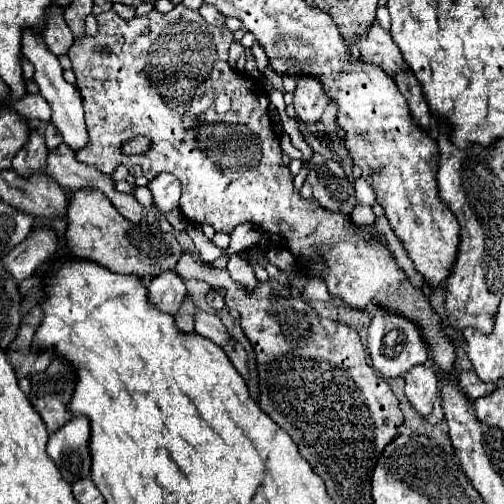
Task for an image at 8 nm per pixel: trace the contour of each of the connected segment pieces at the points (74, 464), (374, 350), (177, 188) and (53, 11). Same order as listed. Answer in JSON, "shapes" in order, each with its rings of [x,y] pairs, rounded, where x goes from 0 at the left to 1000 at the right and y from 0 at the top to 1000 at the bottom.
{"shapes":[[[[165,823],[141,827],[133,843],[97,863],[93,899],[137,958],[149,958],[181,938],[177,871],[181,843]]],[[[748,617],[732,661],[728,661],[728,688],[732,688],[732,704],[736,704],[736,724],[744,736],[756,740],[760,752],[784,752],[784,748],[800,748],[815,728],[835,724],[847,716],[847,685],[835,681],[835,665],[831,653],[819,649],[815,637],[792,629],[792,625],[776,625],[772,617]]],[[[315,347],[296,363],[296,375],[304,383],[304,399],[319,419],[339,419],[355,411],[359,391],[359,363],[347,355],[347,347]]],[[[97,14],[93,22],[93,54],[85,62],[85,77],[93,97],[109,109],[133,109],[137,93],[145,89],[145,69],[137,62],[137,54],[125,42],[125,26],[117,14]]]]}

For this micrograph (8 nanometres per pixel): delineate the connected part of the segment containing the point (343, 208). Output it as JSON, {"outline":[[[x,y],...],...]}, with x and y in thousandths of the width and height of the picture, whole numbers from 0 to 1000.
{"outline":[[[625,304],[617,315],[617,343],[609,347],[609,363],[621,367],[621,395],[645,415],[665,423],[700,419],[708,399],[700,367],[673,323]]]}

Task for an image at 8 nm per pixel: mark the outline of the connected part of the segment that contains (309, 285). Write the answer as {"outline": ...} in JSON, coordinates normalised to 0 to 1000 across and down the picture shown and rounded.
{"outline":[[[613,554],[613,558],[605,562],[601,593],[605,593],[605,597],[645,597],[645,601],[661,597],[661,589],[653,585],[645,562],[633,558],[633,554]]]}

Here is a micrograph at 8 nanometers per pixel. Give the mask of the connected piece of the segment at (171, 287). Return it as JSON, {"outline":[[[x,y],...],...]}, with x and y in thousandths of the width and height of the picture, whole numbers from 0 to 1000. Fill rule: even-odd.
{"outline":[[[315,546],[315,554],[300,554],[292,562],[292,593],[304,601],[315,617],[331,625],[347,625],[359,609],[359,601],[371,589],[367,562],[355,546]]]}

